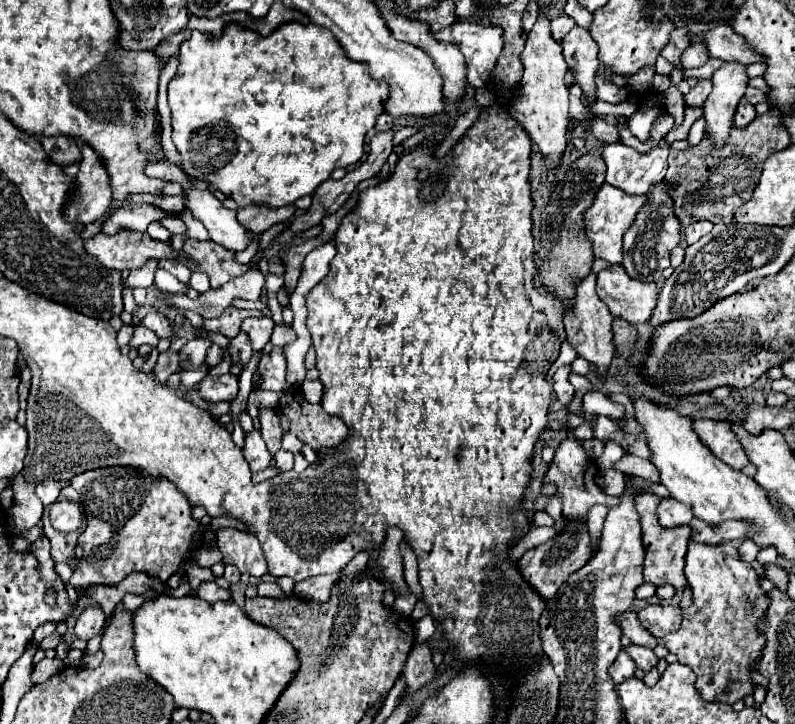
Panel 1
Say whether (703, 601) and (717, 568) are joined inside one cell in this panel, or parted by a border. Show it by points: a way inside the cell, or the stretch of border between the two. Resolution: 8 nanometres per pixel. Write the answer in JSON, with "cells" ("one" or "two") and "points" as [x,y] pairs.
{"cells":"one","points":[[712,585]]}

